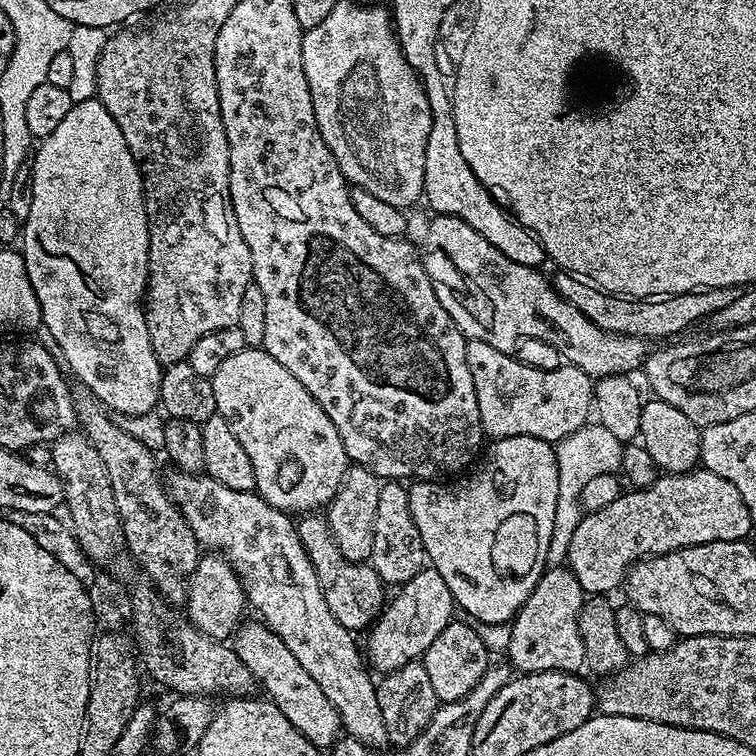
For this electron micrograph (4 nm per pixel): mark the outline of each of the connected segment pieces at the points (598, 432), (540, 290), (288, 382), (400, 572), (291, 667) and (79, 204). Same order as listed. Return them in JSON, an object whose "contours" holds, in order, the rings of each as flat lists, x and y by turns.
{"contours":[[[590,422,566,438,555,443,555,458,558,462,558,501,554,512,554,529,547,550,549,567,561,567,568,559,570,541,577,530,578,522,584,515,580,502,582,490,598,474,619,473,624,444,610,430,598,422]],[[439,214,433,215,431,218,433,220,426,224,426,230,432,234,432,244,444,244,444,248,448,248,448,252,452,252,452,260,456,260,456,264,460,264,460,268,464,268,464,272,468,272,468,276,472,276,472,280,476,280,476,284,480,284,480,288,484,288,484,292,488,292,488,300,492,300,492,308,496,308,496,336,492,336,490,344,490,346,494,346,494,350,508,348,508,340,518,340,516,336,519,336,522,341,540,339,544,343,549,343,550,346,556,347,567,363,581,368,586,375,593,378,627,376,635,373,635,368,637,371,648,359,649,341,639,340,633,336,619,336,594,326,594,322,587,320,574,306,570,306,570,302,566,302,557,294,553,281,549,277,547,280,540,268,518,266,518,262,510,262,510,258,506,258,506,254,502,254,502,250,490,246,490,242,486,242,486,238,482,238,482,234,478,234,478,230,474,230,474,226,466,226,466,222,462,222,462,218]],[[245,346,238,354,226,358,210,379,217,413,230,422,230,430,238,434,238,442,242,442,242,450,250,457,250,466,254,466,258,495,270,506,289,514,312,514,331,504,344,483,350,461,334,422,326,418,326,410,314,402,310,390,263,347]],[[381,483,378,494,378,515,374,518,374,550,370,563,388,586,392,584,399,586,410,582,414,574,418,574,426,567,422,534,418,534,418,526,414,526,414,514,410,512,408,488,403,483]],[[248,618,234,633,234,647,238,658,246,662,246,670,250,670,250,674,257,680,261,689,265,688,269,692,265,693,272,703,278,706,278,710,282,710,282,714,290,718,293,726,315,748,331,749,342,732,338,710,334,710,330,698,322,694,322,686,318,686,318,682,314,682,310,674,306,674,302,662,298,662,298,658,294,658,290,650,286,650,286,642,282,642,282,638,277,636,267,624,256,618,253,620]],[[98,99,78,102,72,105,70,114,62,118,62,122,54,129,54,134,43,137,30,160,33,174,34,198,31,203,30,216,22,224,22,251,26,262,26,274,30,274,30,286,34,286,34,294,38,294,38,306,43,331,52,335,54,343,60,347,59,355,64,355,63,363,68,363,67,371,77,380,81,380,97,396,109,413,121,412,124,416,144,416,160,402,160,374,162,365,154,354,154,346,150,346,150,330,146,330,144,306,148,290,148,219,144,205,144,183,140,177,140,167,130,154,130,146,126,146,126,138,122,138,122,130,118,130,118,122,102,106]]]}

